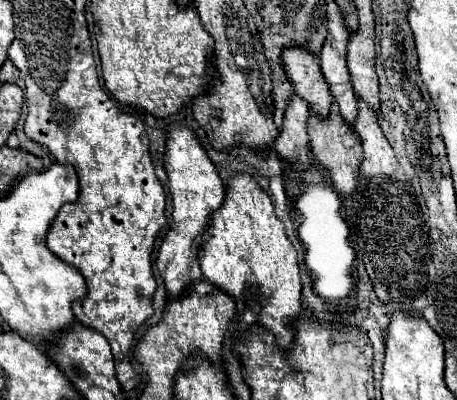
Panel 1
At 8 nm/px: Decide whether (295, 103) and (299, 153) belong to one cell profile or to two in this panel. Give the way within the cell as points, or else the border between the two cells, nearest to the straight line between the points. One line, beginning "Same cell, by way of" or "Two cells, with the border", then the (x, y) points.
Same cell, by way of (294, 125)

